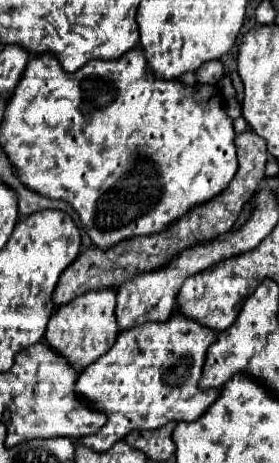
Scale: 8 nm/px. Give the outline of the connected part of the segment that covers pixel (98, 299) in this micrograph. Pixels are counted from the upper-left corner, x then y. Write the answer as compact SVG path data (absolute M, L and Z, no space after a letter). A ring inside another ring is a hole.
M117 288L89 290L89 292L73 298L71 302L61 304L53 312L53 316L47 324L45 340L49 342L49 346L53 350L63 354L77 370L83 370L87 364L91 364L99 356L103 356L119 334L115 304L117 304Z

